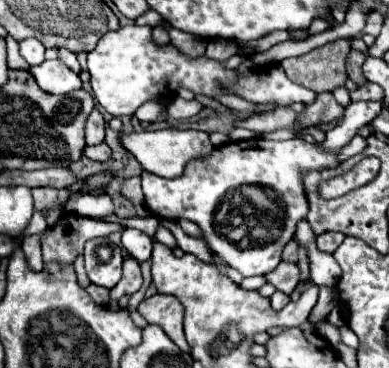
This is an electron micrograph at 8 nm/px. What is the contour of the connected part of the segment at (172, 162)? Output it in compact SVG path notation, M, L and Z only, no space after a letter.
M166 128L166 130L156 130L156 132L132 132L132 134L122 134L122 144L126 150L130 150L138 162L142 164L144 170L158 174L162 178L178 178L184 174L186 164L198 158L206 158L214 150L210 136L200 130L178 130L178 128Z

